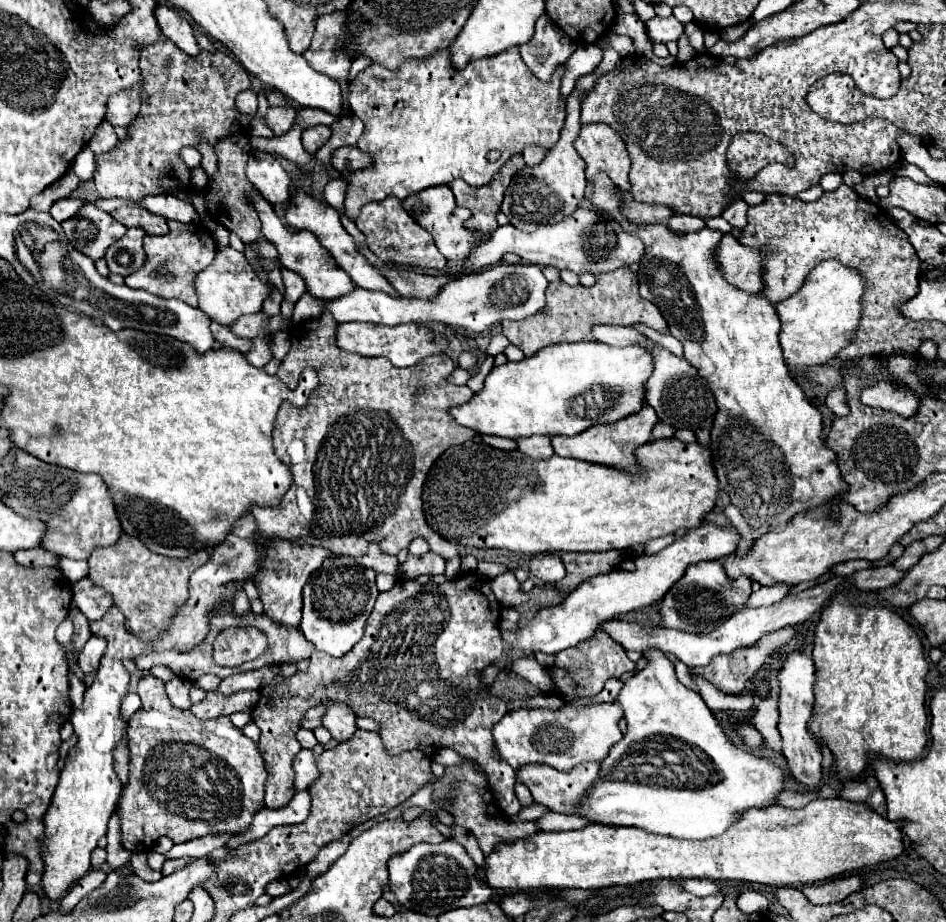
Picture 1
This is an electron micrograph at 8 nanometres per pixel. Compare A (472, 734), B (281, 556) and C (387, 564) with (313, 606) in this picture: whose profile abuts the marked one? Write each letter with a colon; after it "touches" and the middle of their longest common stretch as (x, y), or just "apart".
A: touches (363, 633)
B: touches (303, 588)
C: touches (366, 567)

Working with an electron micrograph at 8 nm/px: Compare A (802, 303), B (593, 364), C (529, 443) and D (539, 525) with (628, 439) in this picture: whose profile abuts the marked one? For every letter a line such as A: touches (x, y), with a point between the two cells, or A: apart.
A: apart
B: touches (597, 424)
C: touches (552, 445)
D: touches (609, 465)

